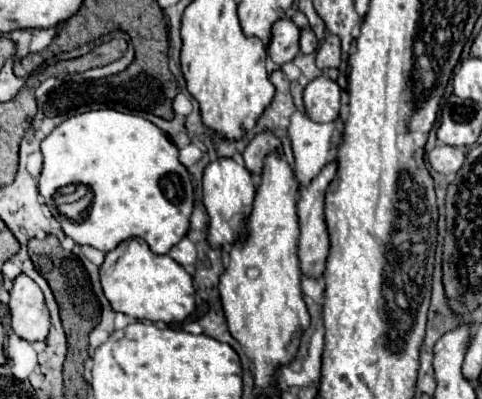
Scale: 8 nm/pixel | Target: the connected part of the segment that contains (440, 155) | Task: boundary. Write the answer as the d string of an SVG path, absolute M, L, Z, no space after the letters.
M436 145L428 153L428 161L432 169L436 169L438 173L444 173L444 175L456 173L464 163L464 151L450 145Z

